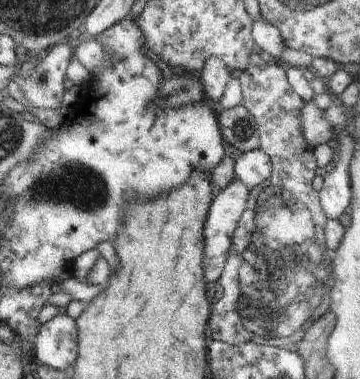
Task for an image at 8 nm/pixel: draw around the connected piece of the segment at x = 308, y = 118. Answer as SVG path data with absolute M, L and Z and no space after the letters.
M305 102L300 110L302 131L309 146L316 147L325 144L329 138L336 134L336 130L324 115L325 110L317 107L315 103Z

